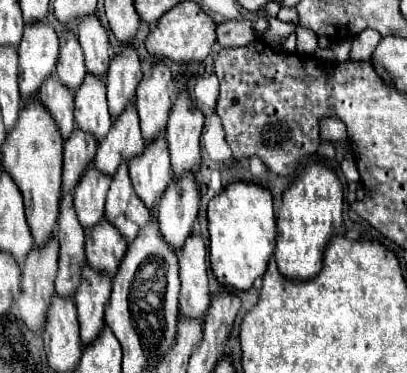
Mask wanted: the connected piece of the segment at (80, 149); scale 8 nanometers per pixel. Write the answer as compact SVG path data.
M75 128L75 136L63 144L63 190L73 190L85 166L95 158L95 140Z

